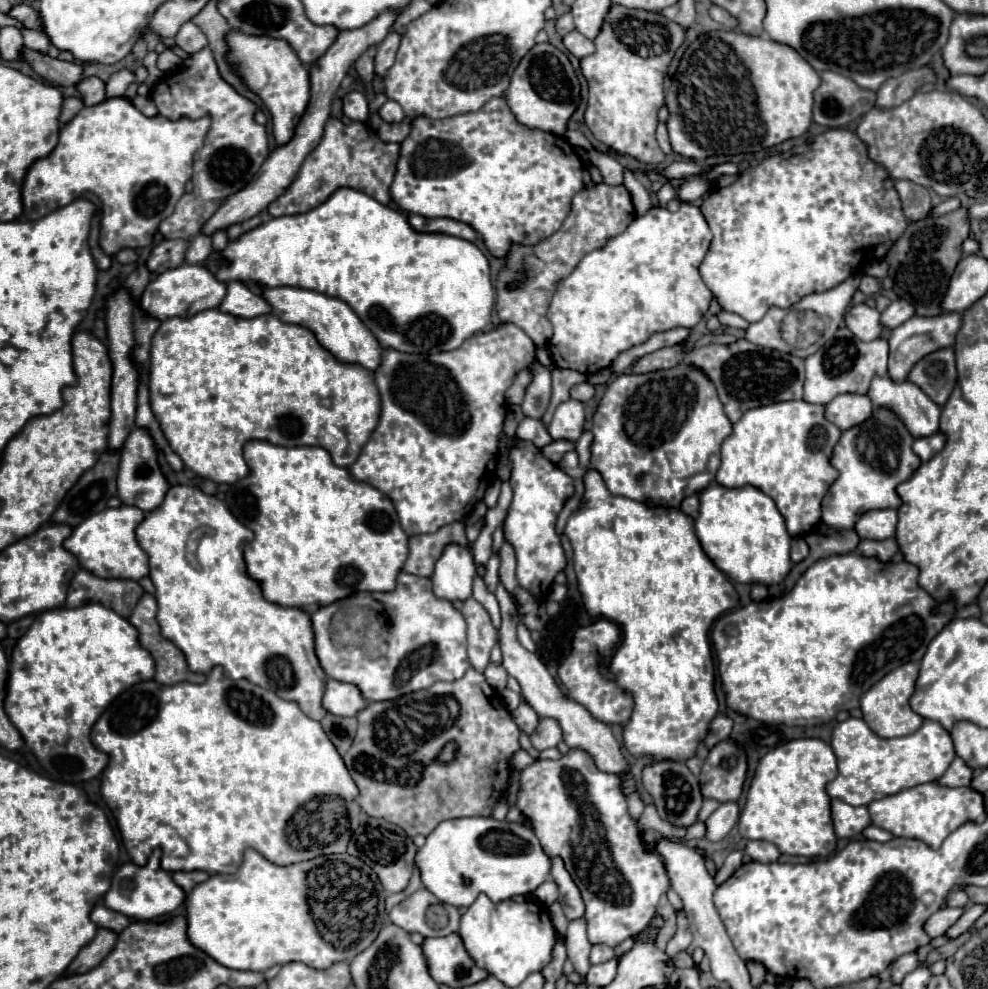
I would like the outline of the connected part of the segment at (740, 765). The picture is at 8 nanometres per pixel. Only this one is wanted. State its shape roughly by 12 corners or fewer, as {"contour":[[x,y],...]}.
{"contour":[[728,740],[702,766],[704,798],[734,802],[746,778],[746,754]]}

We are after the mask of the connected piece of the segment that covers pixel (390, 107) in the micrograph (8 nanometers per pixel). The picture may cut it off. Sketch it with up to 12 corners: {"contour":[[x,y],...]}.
{"contour":[[388,100],[380,110],[384,122],[402,122],[404,110]]}

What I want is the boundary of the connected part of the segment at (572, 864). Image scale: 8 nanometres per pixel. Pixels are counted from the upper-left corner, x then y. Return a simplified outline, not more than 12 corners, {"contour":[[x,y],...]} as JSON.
{"contour":[[536,760],[516,808],[562,858],[588,940],[614,948],[670,880],[618,776]]}

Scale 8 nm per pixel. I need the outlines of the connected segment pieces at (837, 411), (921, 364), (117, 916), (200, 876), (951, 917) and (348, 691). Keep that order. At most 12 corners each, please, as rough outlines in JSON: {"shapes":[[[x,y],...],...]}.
{"shapes":[[[840,394],[824,406],[826,420],[840,430],[860,424],[872,400]],[[954,348],[918,360],[908,382],[944,406],[956,384]],[[98,904],[90,918],[100,926],[122,932],[130,918]],[[202,870],[174,872],[172,880],[190,892],[210,874]],[[940,908],[926,920],[930,938],[944,936],[964,908]],[[326,682],[322,706],[334,716],[356,716],[366,700],[352,684]]]}

